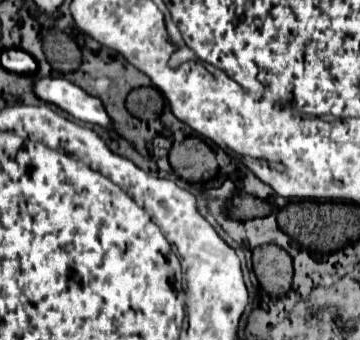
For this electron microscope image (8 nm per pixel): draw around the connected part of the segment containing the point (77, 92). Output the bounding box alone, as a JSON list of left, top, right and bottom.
[34,78,112,128]

